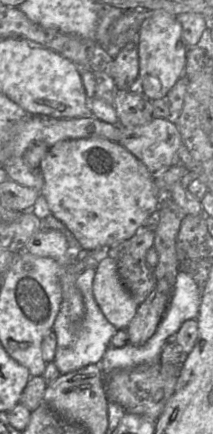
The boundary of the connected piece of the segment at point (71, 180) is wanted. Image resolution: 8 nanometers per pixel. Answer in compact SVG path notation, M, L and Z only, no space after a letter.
M71 139L50 147L39 170L44 179L40 192L45 211L60 221L76 240L80 249L108 249L131 238L156 216L163 192L159 192L156 175L127 149L106 139Z

